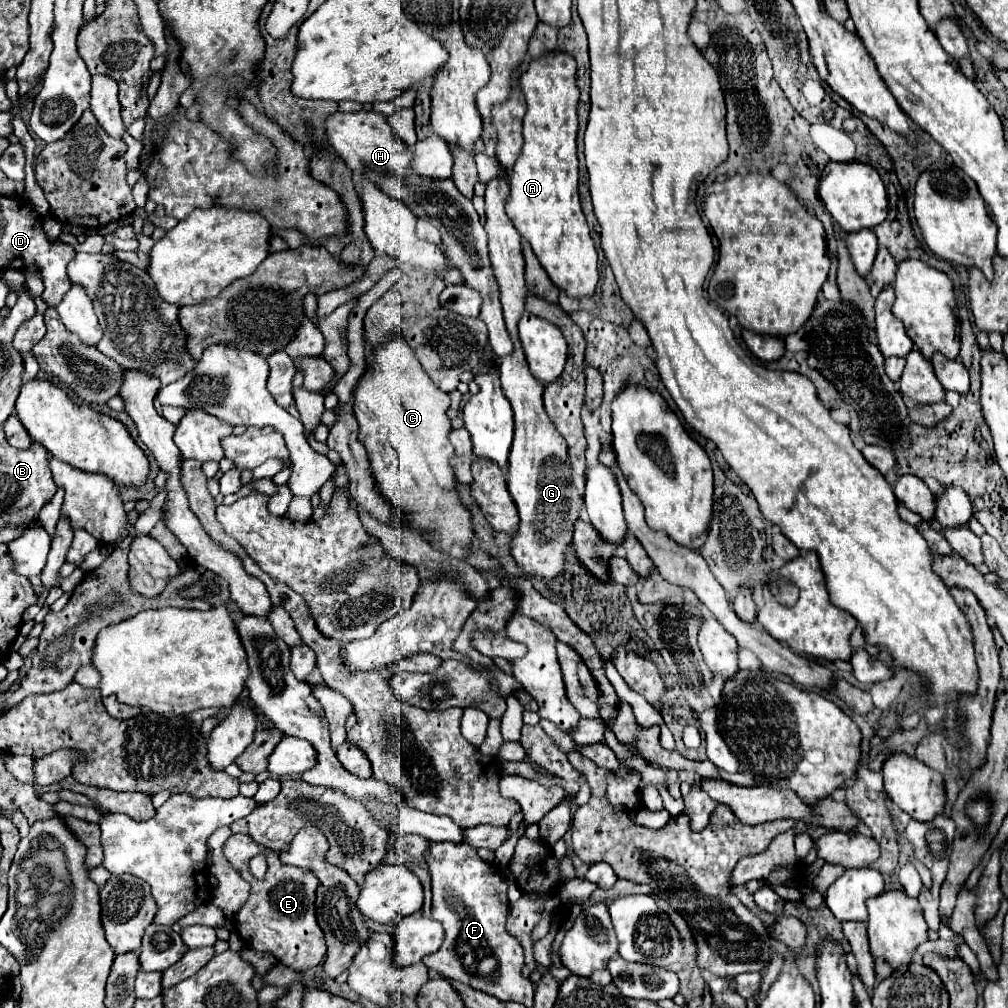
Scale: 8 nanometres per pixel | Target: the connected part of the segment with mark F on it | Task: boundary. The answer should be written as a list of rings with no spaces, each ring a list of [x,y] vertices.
[[[430,843],[424,861],[432,877],[432,917],[444,927],[442,947],[426,955],[424,965],[446,979],[466,983],[500,1001],[516,1001],[532,1007],[534,985],[522,977],[522,945],[506,931],[510,901],[500,869],[478,857],[476,849],[460,843]]]

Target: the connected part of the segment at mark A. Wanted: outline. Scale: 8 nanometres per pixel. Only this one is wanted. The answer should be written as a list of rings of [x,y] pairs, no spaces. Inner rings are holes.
[[[554,53],[552,57],[534,59],[526,73],[520,77],[520,87],[528,101],[528,111],[524,115],[524,147],[510,173],[510,197],[506,203],[506,213],[518,233],[530,243],[540,265],[546,269],[552,283],[566,295],[580,299],[590,297],[598,283],[598,257],[596,247],[590,237],[586,217],[580,207],[578,197],[578,155],[576,155],[576,131],[578,131],[578,85],[576,85],[576,61],[572,55]]]

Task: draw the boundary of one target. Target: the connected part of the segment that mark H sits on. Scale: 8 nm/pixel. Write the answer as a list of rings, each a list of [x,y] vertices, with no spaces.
[[[364,109],[358,113],[338,111],[326,119],[326,131],[330,145],[354,173],[370,179],[386,195],[400,199],[400,203],[406,203],[418,219],[430,219],[430,223],[434,223],[434,227],[440,231],[446,259],[460,271],[460,275],[464,277],[464,285],[474,287],[484,299],[478,317],[488,327],[494,353],[498,357],[510,353],[514,345],[502,319],[498,283],[488,259],[488,239],[472,201],[458,191],[452,179],[422,179],[420,175],[414,175],[414,171],[410,171],[412,151],[406,147],[406,143],[402,143],[402,139],[398,139],[398,135],[394,135],[394,129],[382,113]]]

